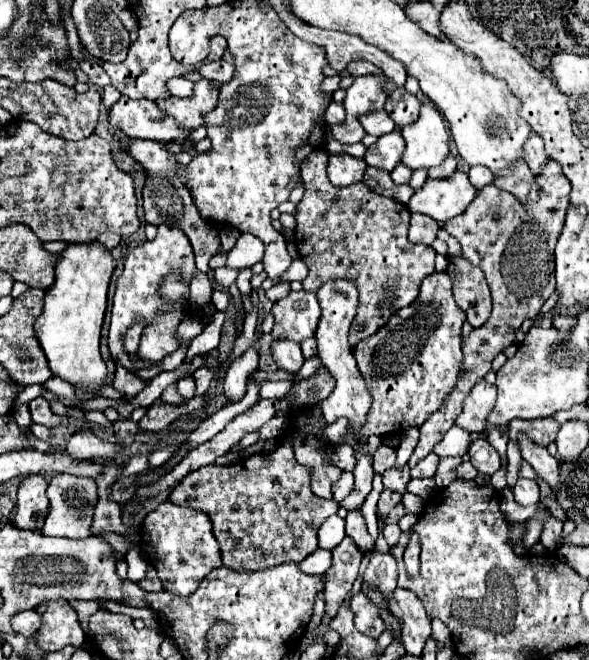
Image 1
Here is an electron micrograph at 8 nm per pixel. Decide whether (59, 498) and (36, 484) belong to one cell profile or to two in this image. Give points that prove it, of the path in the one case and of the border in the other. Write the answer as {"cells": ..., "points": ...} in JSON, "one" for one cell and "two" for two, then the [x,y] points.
{"cells":"two","points":[[41,532],[46,517],[49,513],[49,499],[47,496],[47,488],[49,487],[51,478]]}

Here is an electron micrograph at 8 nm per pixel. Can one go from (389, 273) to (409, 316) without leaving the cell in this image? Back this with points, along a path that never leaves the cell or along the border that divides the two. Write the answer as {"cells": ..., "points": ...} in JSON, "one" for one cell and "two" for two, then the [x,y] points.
{"cells":"two","points":[[361,341],[375,335],[385,324],[388,324],[392,315],[395,315],[400,309],[411,305],[419,295],[422,281],[435,271]]}

